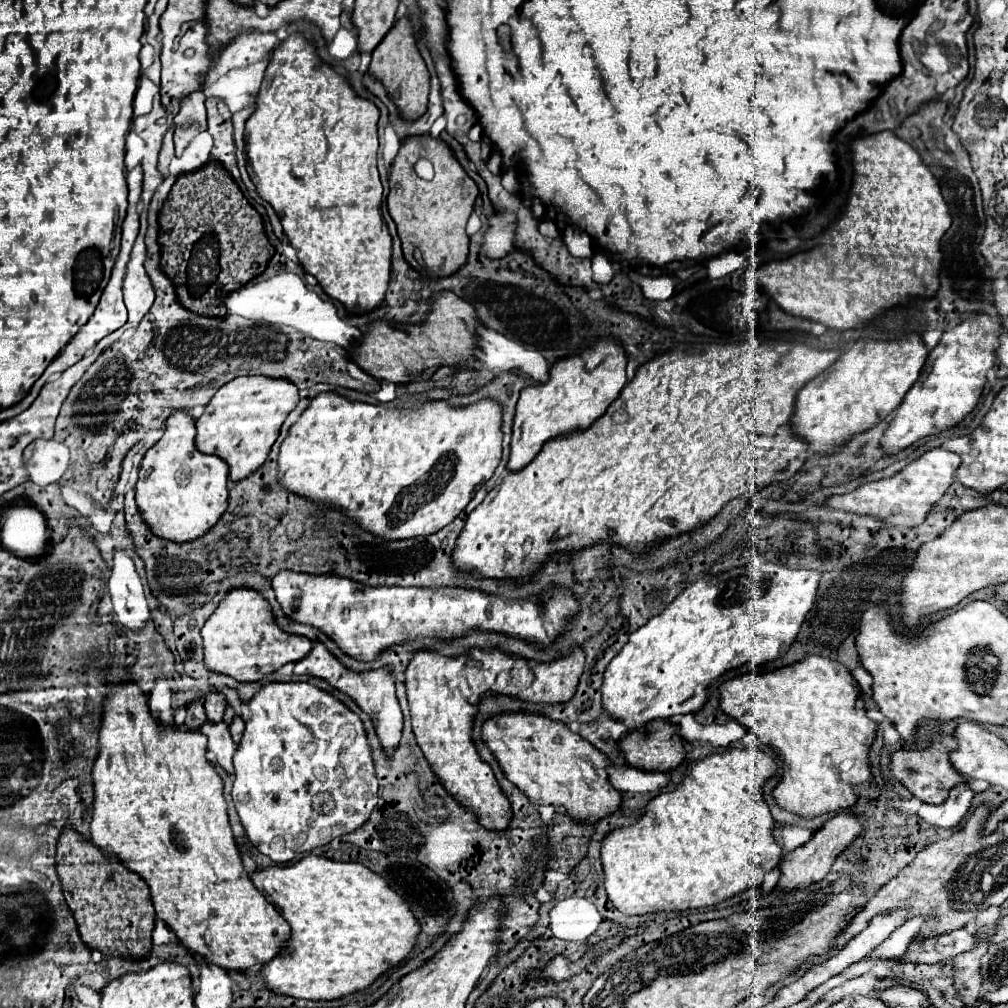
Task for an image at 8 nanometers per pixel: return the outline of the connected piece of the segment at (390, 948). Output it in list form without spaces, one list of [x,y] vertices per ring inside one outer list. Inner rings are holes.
[[[305,856],[291,866],[271,866],[251,876],[259,892],[265,894],[277,912],[291,926],[291,940],[283,956],[263,966],[261,976],[275,994],[305,1000],[337,1000],[341,996],[369,988],[381,974],[405,962],[415,946],[421,926],[401,898],[383,876],[371,872],[359,862],[335,862],[321,856]]]

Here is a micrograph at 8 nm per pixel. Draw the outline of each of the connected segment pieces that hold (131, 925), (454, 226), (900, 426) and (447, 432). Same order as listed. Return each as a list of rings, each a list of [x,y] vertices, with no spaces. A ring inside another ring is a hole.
[[[65,830],[57,846],[57,874],[63,884],[67,906],[79,926],[81,940],[103,956],[123,956],[141,960],[151,952],[151,932],[155,928],[155,908],[149,886],[129,872],[117,858],[105,856],[95,844]]]
[[[413,136],[401,144],[401,150],[389,170],[391,192],[387,198],[389,214],[397,224],[397,234],[401,238],[403,256],[411,268],[419,272],[419,258],[427,264],[431,278],[445,278],[455,274],[469,254],[469,238],[465,234],[465,224],[473,212],[477,200],[477,184],[465,174],[461,164],[455,160],[449,146],[431,136]],[[419,158],[433,162],[435,178],[431,182],[421,180],[413,166]]]
[[[979,314],[977,318],[965,320],[957,328],[943,332],[941,342],[929,352],[919,380],[895,410],[889,428],[879,442],[883,454],[895,456],[917,440],[939,434],[963,422],[963,418],[979,404],[987,382],[987,372],[995,364],[995,346],[999,346],[999,324],[987,314]]]
[[[319,394],[317,398],[311,400],[309,408],[299,416],[297,424],[291,428],[289,436],[285,438],[285,442],[281,444],[281,452],[279,452],[279,484],[281,488],[285,488],[291,494],[309,498],[315,504],[323,504],[323,506],[333,506],[343,510],[345,516],[349,516],[355,524],[359,524],[363,530],[391,542],[391,540],[407,540],[407,538],[419,538],[419,536],[429,536],[439,532],[441,528],[445,528],[447,524],[451,524],[463,510],[465,506],[473,500],[473,494],[477,492],[477,488],[481,484],[485,484],[495,468],[501,462],[501,440],[503,440],[503,432],[501,432],[501,406],[493,400],[481,400],[473,406],[467,408],[451,408],[447,402],[439,400],[439,402],[427,402],[417,410],[397,410],[397,408],[383,408],[383,406],[373,406],[373,404],[363,404],[363,402],[351,402],[339,394]]]

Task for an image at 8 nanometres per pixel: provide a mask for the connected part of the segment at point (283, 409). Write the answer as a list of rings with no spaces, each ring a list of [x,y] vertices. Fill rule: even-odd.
[[[239,376],[231,382],[227,382],[225,386],[221,386],[217,390],[217,394],[213,396],[213,400],[205,406],[203,416],[195,422],[195,426],[197,426],[195,446],[203,454],[215,454],[221,460],[225,460],[229,466],[231,482],[239,482],[261,468],[271,446],[275,444],[275,440],[281,432],[285,418],[297,406],[297,402],[299,402],[299,392],[295,390],[295,386],[291,386],[291,382],[279,382],[279,380],[267,378],[267,376]]]

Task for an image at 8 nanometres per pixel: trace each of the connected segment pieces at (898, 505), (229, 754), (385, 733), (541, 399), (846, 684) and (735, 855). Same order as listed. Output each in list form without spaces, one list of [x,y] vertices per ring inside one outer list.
[[[935,448],[925,452],[921,458],[911,462],[905,470],[901,470],[893,478],[863,484],[851,494],[829,498],[827,504],[835,510],[843,510],[859,516],[873,516],[877,520],[883,520],[887,526],[915,528],[923,524],[923,520],[933,510],[933,506],[943,498],[943,494],[955,480],[955,470],[959,468],[959,464],[961,464],[959,454],[953,454],[943,448]]]
[[[205,722],[205,726],[201,728],[201,732],[207,736],[209,744],[207,748],[211,752],[215,752],[217,756],[217,764],[227,772],[227,774],[233,774],[233,754],[237,750],[235,742],[231,740],[231,734],[229,734],[229,726],[225,722],[219,722],[215,726],[209,726],[209,722]]]
[[[315,642],[311,654],[307,654],[307,658],[303,658],[303,660],[299,660],[299,662],[295,664],[293,674],[295,674],[295,676],[315,676],[315,678],[327,680],[333,688],[341,690],[341,692],[347,694],[351,700],[355,700],[357,706],[371,716],[383,752],[385,752],[387,756],[393,756],[393,752],[397,750],[399,740],[401,740],[403,714],[401,714],[397,696],[395,696],[395,678],[393,678],[393,674],[391,674],[389,670],[371,670],[371,672],[361,672],[361,674],[351,672],[351,670],[347,670],[321,642]]]
[[[601,338],[587,350],[587,354],[555,362],[555,366],[551,368],[551,380],[543,386],[523,388],[521,398],[517,402],[511,438],[511,458],[507,462],[507,470],[523,470],[527,462],[531,462],[541,452],[543,444],[559,436],[567,436],[571,432],[587,430],[597,418],[601,418],[609,404],[619,396],[619,392],[627,384],[625,364],[627,358],[623,348],[617,346],[613,340]]]
[[[811,656],[803,662],[785,666],[781,670],[765,672],[761,676],[737,676],[721,684],[721,708],[727,716],[747,726],[763,744],[777,750],[785,762],[785,776],[773,790],[775,802],[793,814],[803,818],[817,818],[841,808],[853,806],[861,796],[869,796],[871,768],[869,750],[877,734],[877,724],[867,718],[863,700],[857,698],[861,692],[851,672],[835,660]]]
[[[727,748],[725,752],[717,752],[711,754],[699,762],[689,764],[689,772],[685,774],[681,786],[675,792],[665,792],[659,794],[655,800],[651,800],[651,804],[647,806],[647,812],[641,816],[641,820],[635,826],[623,828],[623,830],[615,830],[611,832],[605,840],[603,840],[603,848],[601,848],[601,862],[603,862],[603,870],[605,870],[605,890],[609,894],[609,900],[615,904],[615,908],[627,916],[641,916],[641,914],[655,914],[655,912],[683,912],[683,910],[697,910],[697,908],[707,908],[707,906],[715,906],[723,900],[733,898],[735,894],[745,892],[747,888],[753,888],[757,884],[763,882],[765,874],[769,874],[781,860],[781,846],[775,842],[773,838],[773,828],[775,828],[775,820],[771,816],[769,806],[763,798],[763,784],[773,778],[777,774],[777,764],[773,762],[773,758],[765,752],[761,752],[759,748]]]

